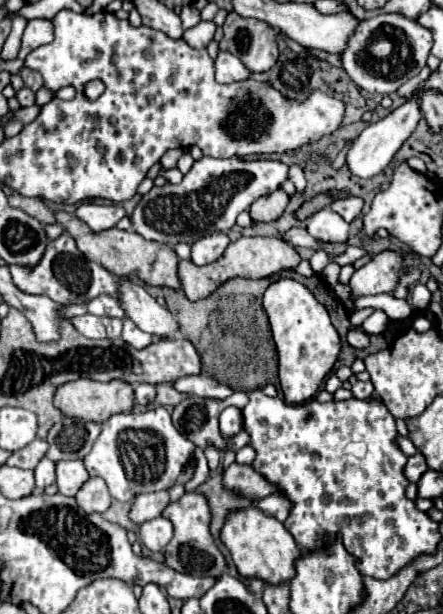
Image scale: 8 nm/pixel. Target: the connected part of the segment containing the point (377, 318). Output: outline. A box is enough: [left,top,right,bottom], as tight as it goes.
[362,310,388,334]

